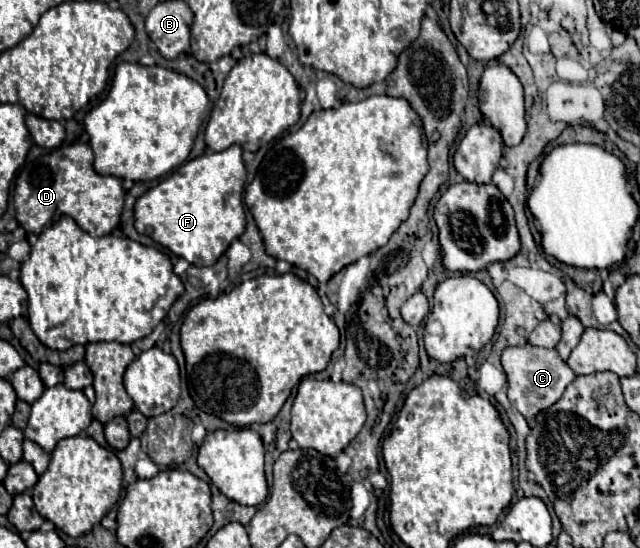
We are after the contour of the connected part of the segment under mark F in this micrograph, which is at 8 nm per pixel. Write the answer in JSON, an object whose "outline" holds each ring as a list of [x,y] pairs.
{"outline":[[[236,144],[222,152],[210,152],[188,160],[136,200],[136,230],[176,256],[186,258],[192,266],[212,266],[226,252],[230,242],[244,232],[244,182],[246,168],[242,162],[242,148]]]}

